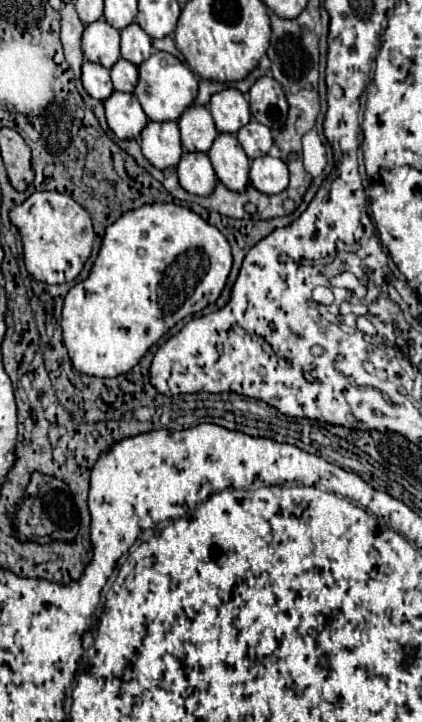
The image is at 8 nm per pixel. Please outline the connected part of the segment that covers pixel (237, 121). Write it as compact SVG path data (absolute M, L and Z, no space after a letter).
M233 87L211 95L209 111L213 115L217 131L221 133L237 133L251 119L249 103L245 101L243 93Z

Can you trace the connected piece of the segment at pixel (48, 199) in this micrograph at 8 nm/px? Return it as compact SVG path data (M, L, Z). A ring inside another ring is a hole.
M35 191L9 213L11 223L21 233L23 259L27 271L41 283L69 283L73 281L93 247L93 227L89 213L71 197L53 191Z

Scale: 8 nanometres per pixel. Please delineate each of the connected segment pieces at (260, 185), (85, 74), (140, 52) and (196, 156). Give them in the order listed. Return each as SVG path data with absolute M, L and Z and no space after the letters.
M263 155L263 157L251 159L249 181L261 193L275 195L275 193L281 193L289 185L289 171L283 159Z
M85 61L83 67L81 67L81 81L83 81L85 91L91 97L99 99L99 101L105 101L113 93L109 69L103 67L103 65L99 65L99 63Z
M137 23L127 25L121 31L121 57L139 65L149 55L151 55L151 37Z
M183 151L177 163L177 175L181 187L193 195L209 195L217 181L209 157L197 151Z

